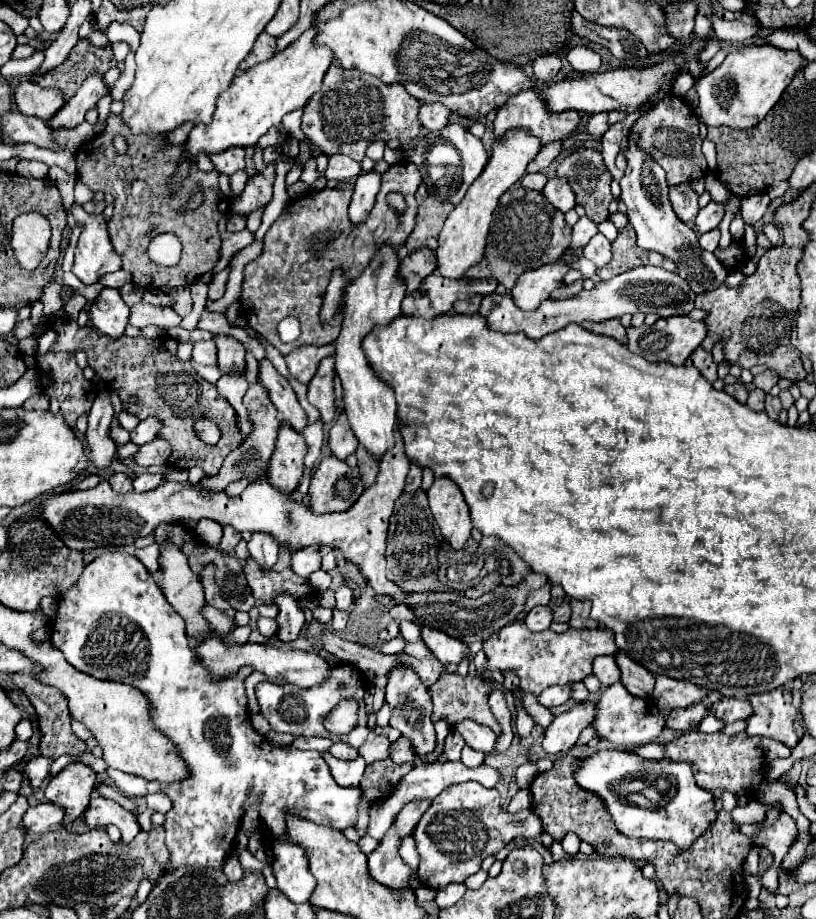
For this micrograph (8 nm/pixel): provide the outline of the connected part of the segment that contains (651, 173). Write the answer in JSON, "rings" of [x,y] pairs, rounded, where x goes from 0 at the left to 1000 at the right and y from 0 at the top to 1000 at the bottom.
{"rings":[[[770,147],[767,162],[762,162],[762,164],[770,173],[770,182],[760,197],[760,203],[762,203],[760,217],[770,225],[770,238],[782,256],[782,269],[804,273],[804,275],[824,282],[831,288],[828,297],[833,301],[838,301],[841,306],[846,306],[850,319],[865,319],[865,317],[880,314],[890,306],[892,295],[882,288],[882,284],[877,284],[877,282],[873,284],[870,275],[858,273],[855,256],[828,236],[824,221],[819,217],[819,199],[816,199],[814,184],[804,175],[799,175],[799,171],[794,171],[784,162],[779,162],[775,147]]]}

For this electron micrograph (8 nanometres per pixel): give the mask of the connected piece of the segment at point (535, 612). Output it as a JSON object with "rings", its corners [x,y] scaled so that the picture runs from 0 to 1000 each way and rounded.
{"rings":[[[657,658],[642,674],[645,682],[650,687],[669,687],[676,678],[676,665],[674,661],[667,661],[667,658]]]}

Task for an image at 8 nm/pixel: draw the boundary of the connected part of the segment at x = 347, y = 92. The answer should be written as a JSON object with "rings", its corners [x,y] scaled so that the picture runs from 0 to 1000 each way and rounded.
{"rings":[[[407,69],[397,82],[392,99],[382,103],[382,110],[377,110],[373,119],[370,143],[400,169],[424,166],[426,171],[444,175],[451,156],[461,151],[475,156],[475,151],[488,145],[488,160],[510,151],[515,145],[512,119],[512,110],[500,103],[495,92],[473,92],[456,82],[424,77]]]}

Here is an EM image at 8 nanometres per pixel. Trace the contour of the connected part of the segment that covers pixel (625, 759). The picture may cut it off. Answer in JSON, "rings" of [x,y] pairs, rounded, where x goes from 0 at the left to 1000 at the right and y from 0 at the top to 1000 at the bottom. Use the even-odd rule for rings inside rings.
{"rings":[[[745,815],[716,826],[713,837],[706,839],[706,850],[740,869],[755,900],[770,911],[821,915],[831,924],[846,924],[853,911],[877,892],[873,863],[853,852],[846,830],[794,828],[775,817]]]}

